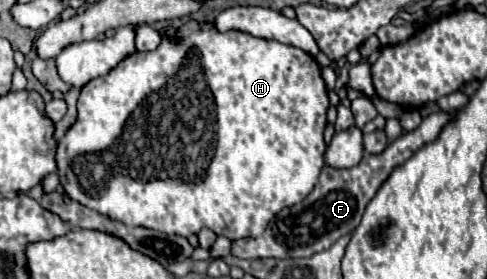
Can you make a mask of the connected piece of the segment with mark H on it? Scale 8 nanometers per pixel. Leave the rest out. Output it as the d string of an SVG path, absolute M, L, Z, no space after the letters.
M190 20L188 24L178 28L178 42L170 42L168 38L162 38L158 50L150 54L134 52L128 58L124 58L106 76L94 78L82 88L82 94L78 98L78 120L58 142L58 174L70 198L74 198L76 202L92 210L98 210L100 214L106 214L108 218L124 222L126 226L142 226L142 228L158 230L164 234L178 234L178 236L190 236L190 234L198 234L200 228L210 228L216 234L222 234L230 240L260 236L268 226L268 222L282 208L302 202L314 188L318 174L324 168L326 144L322 140L322 132L326 126L328 106L330 102L328 102L324 80L320 76L320 66L304 50L276 40L256 38L252 34L238 32L238 30L220 34L208 24L198 26L198 22Z

